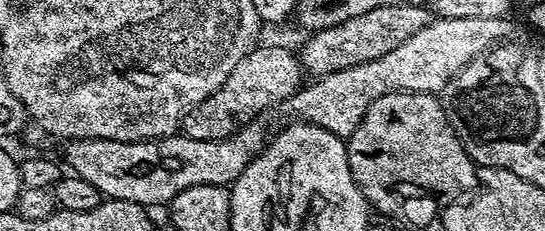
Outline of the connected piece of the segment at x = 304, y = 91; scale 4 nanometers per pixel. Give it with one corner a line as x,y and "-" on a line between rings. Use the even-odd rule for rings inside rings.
476,16
476,18
466,20
435,18
428,26
421,28
421,32
409,36
409,40
405,40
405,44
401,44
398,48
393,48
393,52
381,56
381,60
369,60
369,64
341,68
341,72
333,72
323,78
315,78
311,80
311,83
308,81
306,84
300,85
291,97
281,103
281,110
291,114
287,116
292,119
312,122
315,126
325,128
325,132
346,140
353,132
357,132
357,124
361,124
365,112
369,112
369,108
377,100
381,100
381,96
396,94
402,90
409,90
412,94
438,95
445,88
445,84
449,84
449,80
453,76
457,76
457,72
461,72
461,68
468,66
478,54
485,53
496,44
522,39
524,23
522,21
520,21
521,23
514,22
513,19
514,17
511,16
505,18

